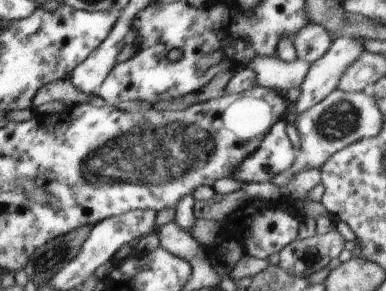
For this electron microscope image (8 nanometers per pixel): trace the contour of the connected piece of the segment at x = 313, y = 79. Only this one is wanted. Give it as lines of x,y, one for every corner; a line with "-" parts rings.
353,36
333,39
330,50
310,65
310,70
300,85
300,96
294,102
293,110
300,114
336,90
342,74
348,70
350,64
358,60
362,52
366,52
366,48
362,46
362,42
354,40

